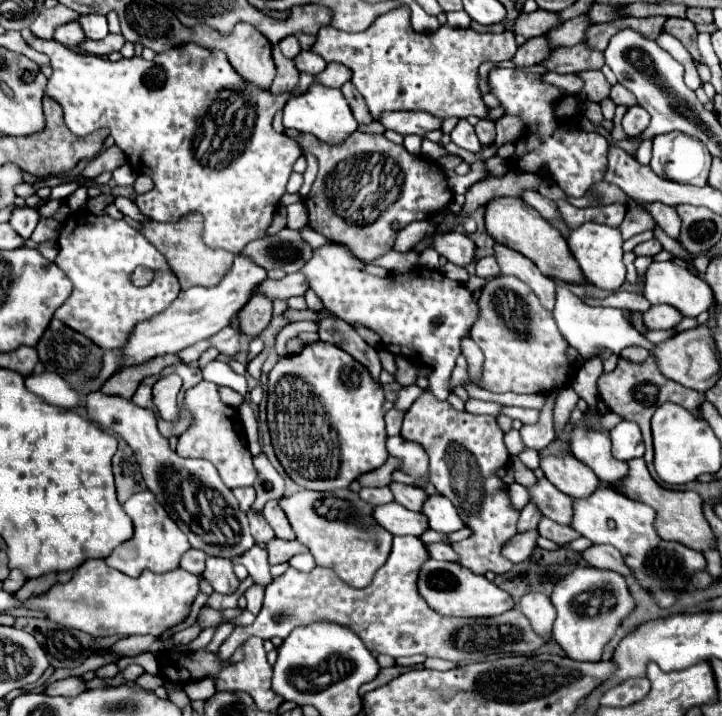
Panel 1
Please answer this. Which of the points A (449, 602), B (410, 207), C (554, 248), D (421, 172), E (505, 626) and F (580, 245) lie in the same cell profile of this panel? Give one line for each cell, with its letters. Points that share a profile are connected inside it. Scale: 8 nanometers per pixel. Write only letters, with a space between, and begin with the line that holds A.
A
B D
C
E
F

